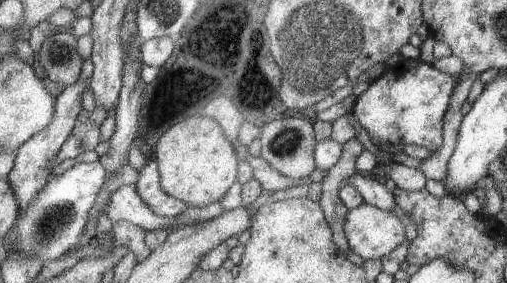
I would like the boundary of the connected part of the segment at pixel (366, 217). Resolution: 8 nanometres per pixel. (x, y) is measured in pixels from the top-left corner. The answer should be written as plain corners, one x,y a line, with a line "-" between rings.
366,203
350,210
345,232
352,251
364,260
381,260
406,241
406,227
396,211

